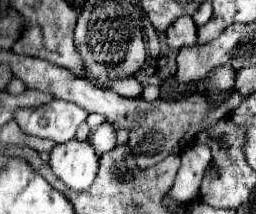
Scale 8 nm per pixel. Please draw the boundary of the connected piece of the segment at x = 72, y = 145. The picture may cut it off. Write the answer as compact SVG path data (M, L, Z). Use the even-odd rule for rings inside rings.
M72 139L68 143L56 145L50 151L50 167L56 173L56 177L60 181L64 181L70 189L74 189L74 191L88 191L92 187L96 175L98 175L98 157L94 153L94 147L88 141L80 143L76 139Z

